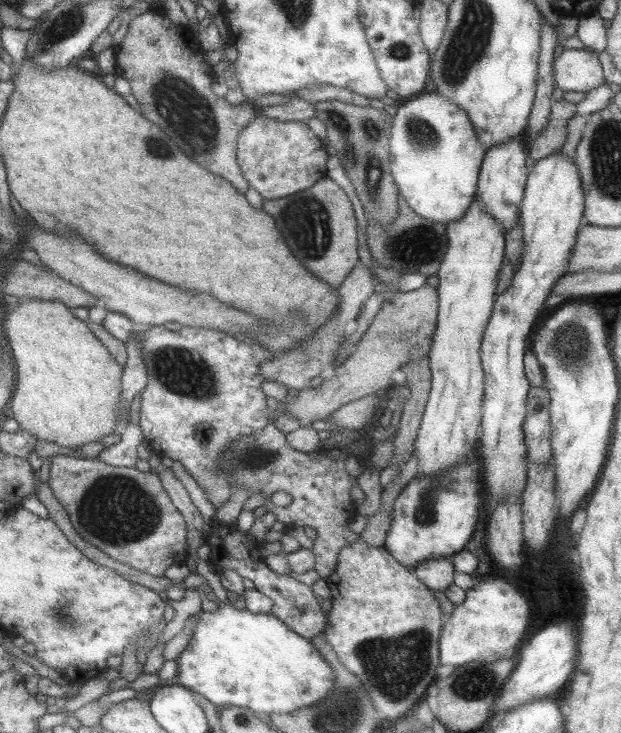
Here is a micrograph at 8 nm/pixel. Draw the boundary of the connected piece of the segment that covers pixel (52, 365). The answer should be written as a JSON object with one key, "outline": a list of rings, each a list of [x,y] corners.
{"outline":[[[24,298],[20,299],[17,306],[6,308],[3,327],[6,332],[6,341],[9,344],[15,367],[15,391],[11,395],[9,405],[12,412],[14,412],[13,418],[18,421],[20,429],[28,430],[28,432],[40,441],[55,443],[56,445],[64,446],[72,450],[83,447],[88,443],[102,441],[102,438],[108,435],[117,434],[118,427],[120,427],[120,423],[122,423],[120,416],[118,416],[118,405],[121,404],[123,366],[108,352],[108,349],[102,344],[101,340],[98,340],[98,337],[90,330],[86,322],[78,319],[63,301]]]}

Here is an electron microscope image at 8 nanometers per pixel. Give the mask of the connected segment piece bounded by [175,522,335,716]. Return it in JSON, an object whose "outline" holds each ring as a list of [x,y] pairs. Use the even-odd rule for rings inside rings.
{"outline":[[[187,522],[185,537],[188,541],[189,558],[197,564],[197,574],[201,574],[208,581],[213,588],[213,597],[218,597],[220,603],[216,611],[202,610],[197,614],[190,642],[175,658],[176,685],[181,685],[194,694],[201,695],[219,708],[228,705],[241,706],[260,713],[262,716],[270,713],[291,713],[293,710],[310,706],[327,697],[334,690],[335,674],[325,658],[322,658],[315,649],[311,639],[296,634],[272,613],[256,614],[246,607],[240,610],[235,608],[226,595],[227,590],[223,588],[221,576],[211,571],[208,561],[198,558],[198,548],[206,543],[202,531]]]}

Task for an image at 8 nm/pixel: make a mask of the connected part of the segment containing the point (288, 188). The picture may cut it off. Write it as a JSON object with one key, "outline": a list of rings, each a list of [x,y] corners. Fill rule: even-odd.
{"outline":[[[257,113],[257,117],[241,131],[237,142],[237,159],[241,166],[244,178],[254,190],[258,191],[264,199],[272,200],[299,193],[314,186],[316,181],[327,176],[326,161],[328,152],[326,145],[310,127],[306,121],[276,120],[266,118],[263,114]]]}

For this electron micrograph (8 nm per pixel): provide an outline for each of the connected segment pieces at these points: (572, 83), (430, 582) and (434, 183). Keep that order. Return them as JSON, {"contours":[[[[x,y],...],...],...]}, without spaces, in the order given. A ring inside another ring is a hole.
{"contours":[[[[564,49],[553,70],[555,86],[563,91],[588,92],[605,83],[598,54],[589,49]]],[[[449,557],[426,559],[414,566],[418,578],[433,592],[444,592],[454,583],[455,566]]],[[[424,91],[418,97],[408,99],[398,107],[392,119],[389,147],[391,171],[397,189],[416,215],[446,226],[466,214],[477,194],[480,169],[487,148],[479,141],[474,125],[464,109],[438,91]]]]}

